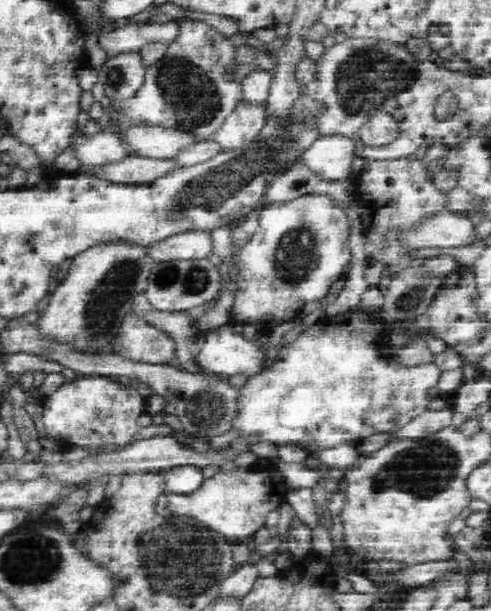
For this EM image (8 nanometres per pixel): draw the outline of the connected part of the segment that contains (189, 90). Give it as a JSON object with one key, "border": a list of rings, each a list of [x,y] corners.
{"border":[[[187,18],[175,23],[175,33],[171,41],[167,42],[163,55],[146,66],[146,74],[139,89],[133,91],[131,96],[109,99],[109,105],[103,109],[103,115],[107,117],[106,131],[123,133],[133,127],[170,126],[203,133],[207,138],[222,127],[237,103],[244,98],[240,79],[236,76],[238,67],[237,47],[229,36],[201,20]]]}

